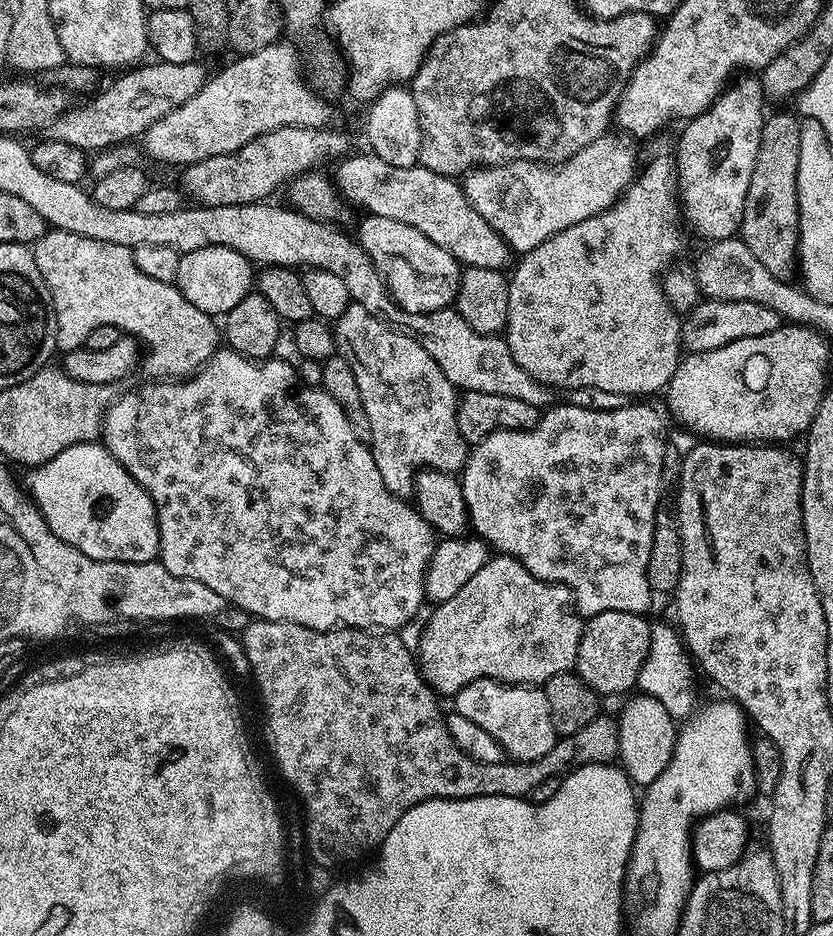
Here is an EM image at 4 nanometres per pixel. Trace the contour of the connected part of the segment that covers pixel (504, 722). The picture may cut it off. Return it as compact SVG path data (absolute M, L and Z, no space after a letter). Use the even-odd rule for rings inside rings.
M475 680L456 693L454 710L480 726L500 744L501 753L516 762L542 758L557 742L556 731L550 722L550 706L543 691L536 686L501 684L499 680Z

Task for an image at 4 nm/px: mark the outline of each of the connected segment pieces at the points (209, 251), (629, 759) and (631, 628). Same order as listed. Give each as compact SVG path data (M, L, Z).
M206 246L202 250L181 255L174 283L186 298L186 302L194 302L198 310L210 317L220 318L234 310L234 306L238 306L238 302L242 302L242 298L246 298L253 291L254 264L238 254L238 250L230 250L226 246Z
M643 694L633 695L632 699L622 710L617 719L619 730L619 750L617 752L619 763L627 776L639 786L652 784L672 757L676 745L677 721L668 713L666 706Z
M610 610L583 621L574 672L586 687L601 697L616 696L619 692L631 693L637 687L640 667L652 637L649 621L644 619L635 612Z

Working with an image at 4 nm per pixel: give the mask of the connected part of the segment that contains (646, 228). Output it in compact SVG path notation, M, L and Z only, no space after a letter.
M671 155L652 156L648 165L641 167L636 173L630 187L622 193L616 203L611 204L604 212L594 214L542 242L534 250L523 253L519 257L520 265L513 267L508 282L508 326L506 339L510 346L510 354L514 354L514 362L526 370L538 382L548 385L553 390L559 388L572 388L571 390L587 390L597 388L603 392L613 392L621 398L648 398L651 392L663 393L667 389L674 370L682 359L682 345L680 343L681 317L670 306L661 283L666 269L673 263L672 260L684 248L685 229L679 228L676 223L681 223L682 209L676 182L676 161Z

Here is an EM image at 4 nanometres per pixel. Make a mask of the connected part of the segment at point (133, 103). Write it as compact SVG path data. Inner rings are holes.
M191 60L185 64L156 64L141 63L131 70L125 71L105 92L97 91L86 104L69 107L59 118L46 129L49 140L70 142L70 146L78 146L89 154L99 153L101 150L115 149L123 145L123 140L130 140L134 136L141 137L143 132L158 118L166 118L184 102L190 102L198 90L202 90L210 72Z

